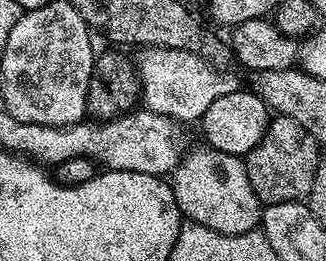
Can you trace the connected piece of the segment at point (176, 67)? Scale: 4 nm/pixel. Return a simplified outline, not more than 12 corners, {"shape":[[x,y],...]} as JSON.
{"shape":[[193,52],[137,58],[146,109],[198,123],[238,76]]}

